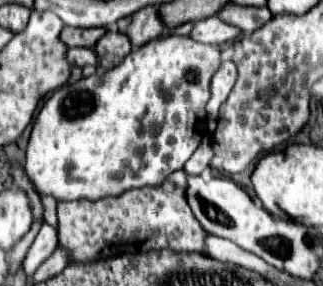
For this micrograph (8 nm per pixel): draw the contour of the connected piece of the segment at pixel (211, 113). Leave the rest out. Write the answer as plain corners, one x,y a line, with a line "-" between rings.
222,61
210,83
210,101
206,103
206,119
216,119
220,105
226,101
236,81
236,67
232,61

